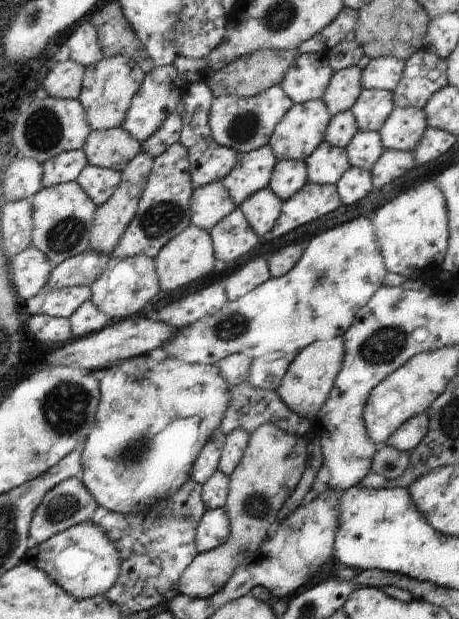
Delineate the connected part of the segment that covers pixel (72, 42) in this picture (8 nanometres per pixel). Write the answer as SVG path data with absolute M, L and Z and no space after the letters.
M86 19L66 38L66 47L70 50L70 59L85 67L105 57L98 44L96 28L92 23L86 24Z

